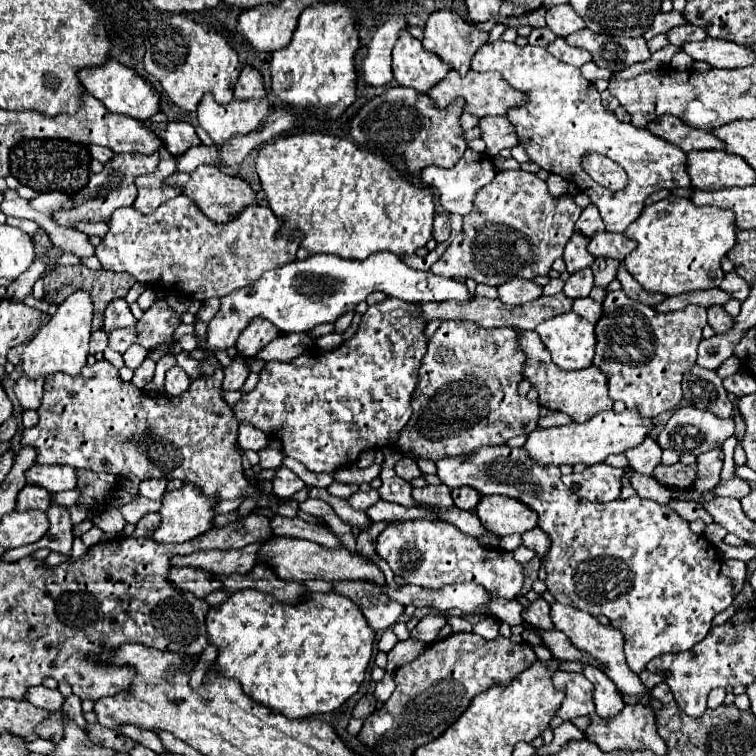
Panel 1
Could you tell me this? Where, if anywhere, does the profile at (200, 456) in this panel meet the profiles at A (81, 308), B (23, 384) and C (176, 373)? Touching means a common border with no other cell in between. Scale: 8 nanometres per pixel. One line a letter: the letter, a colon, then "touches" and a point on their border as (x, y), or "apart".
A: touches (66, 373)
B: touches (42, 394)
C: touches (181, 393)

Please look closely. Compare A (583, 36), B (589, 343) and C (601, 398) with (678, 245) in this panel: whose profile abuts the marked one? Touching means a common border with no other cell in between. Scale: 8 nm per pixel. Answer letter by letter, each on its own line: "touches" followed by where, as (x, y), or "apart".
A: apart
B: apart
C: apart

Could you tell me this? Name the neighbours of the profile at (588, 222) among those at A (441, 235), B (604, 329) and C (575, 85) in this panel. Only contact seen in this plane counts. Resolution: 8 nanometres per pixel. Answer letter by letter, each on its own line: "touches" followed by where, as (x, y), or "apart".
A: apart
B: apart
C: touches (599, 215)

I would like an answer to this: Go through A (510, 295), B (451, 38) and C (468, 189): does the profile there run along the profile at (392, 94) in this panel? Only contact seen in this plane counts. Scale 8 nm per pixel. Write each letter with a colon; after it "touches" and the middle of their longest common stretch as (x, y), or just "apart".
A: apart
B: apart
C: touches (443, 167)

